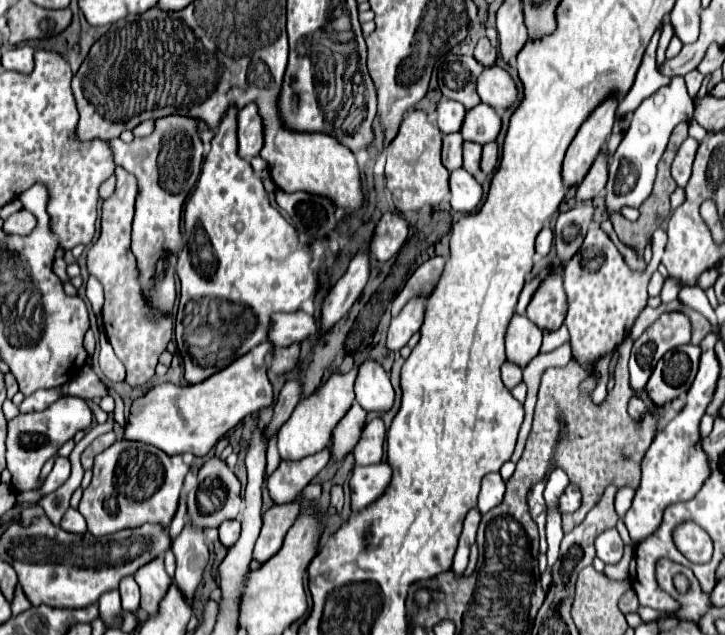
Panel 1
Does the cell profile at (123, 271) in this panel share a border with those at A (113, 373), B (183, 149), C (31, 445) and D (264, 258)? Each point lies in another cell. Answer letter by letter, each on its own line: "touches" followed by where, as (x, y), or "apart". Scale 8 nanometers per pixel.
A: touches (116, 354)
B: touches (131, 240)
C: apart
D: touches (174, 327)

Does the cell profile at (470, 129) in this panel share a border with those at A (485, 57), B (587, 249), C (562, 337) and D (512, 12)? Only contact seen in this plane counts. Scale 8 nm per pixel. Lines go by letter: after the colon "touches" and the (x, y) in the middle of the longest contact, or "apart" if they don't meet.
A: apart
B: apart
C: apart
D: apart

